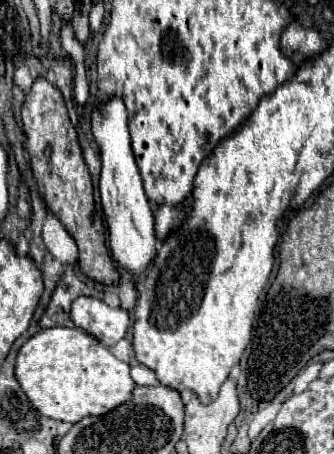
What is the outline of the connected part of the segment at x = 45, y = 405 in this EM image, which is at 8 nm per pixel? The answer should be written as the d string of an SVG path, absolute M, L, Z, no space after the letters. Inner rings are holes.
M52 327L32 335L22 345L16 357L16 379L36 411L40 411L50 419L66 421L66 423L78 423L88 415L104 415L114 407L122 405L124 401L130 401L134 389L134 381L130 377L130 365L116 359L108 347L104 347L96 337L92 337L90 333L78 327L74 329Z

